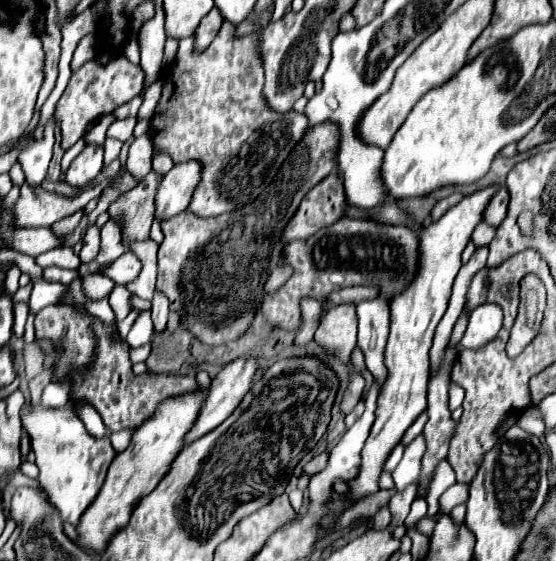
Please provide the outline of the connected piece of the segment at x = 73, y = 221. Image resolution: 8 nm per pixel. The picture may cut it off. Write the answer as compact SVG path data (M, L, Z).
M84 209L79 210L76 213L74 213L70 216L67 216L67 217L61 219L60 221L55 222L51 226L51 230L53 231L55 236L57 238L61 238L62 236L73 231L77 227L77 225L79 224L81 219L83 218L83 216L84 216L83 211L84 211Z

